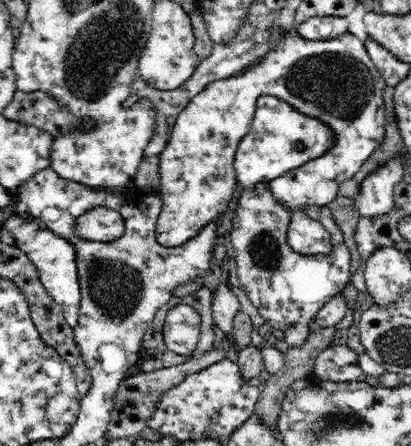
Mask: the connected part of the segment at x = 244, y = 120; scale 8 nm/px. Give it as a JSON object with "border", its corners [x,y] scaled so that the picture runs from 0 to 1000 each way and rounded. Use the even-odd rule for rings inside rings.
{"border":[[[681,56],[655,61],[655,114],[640,135],[613,155],[555,177],[516,182],[477,211],[477,217],[433,256],[421,280],[421,296],[404,321],[399,339],[387,343],[387,388],[394,439],[394,473],[382,491],[380,536],[397,552],[436,552],[460,536],[474,534],[496,509],[543,482],[552,469],[569,428],[577,399],[569,383],[572,343],[584,316],[608,289],[620,235],[633,215],[667,215],[701,235],[718,238],[730,253],[749,262],[774,262],[793,280],[805,283],[820,314],[786,350],[747,361],[740,370],[696,386],[662,408],[652,408],[667,442],[708,469],[708,502],[701,511],[698,543],[720,567],[774,572],[808,567],[808,534],[793,511],[766,491],[752,489],[735,464],[740,460],[793,462],[813,451],[827,410],[856,401],[876,383],[881,368],[905,348],[905,341],[934,307],[934,226],[929,202],[939,179],[927,170],[886,103],[886,85],[871,65],[847,70],[818,87],[796,92],[749,92],[730,85],[718,63],[689,63]]]}

